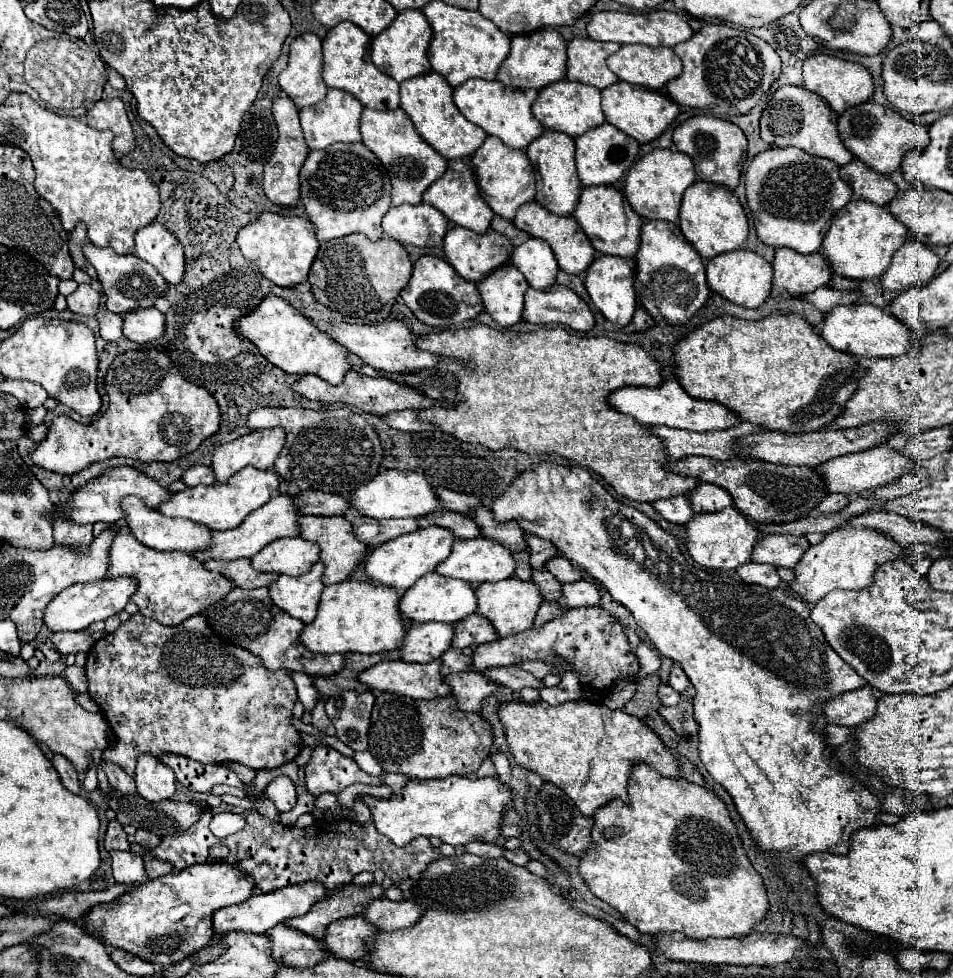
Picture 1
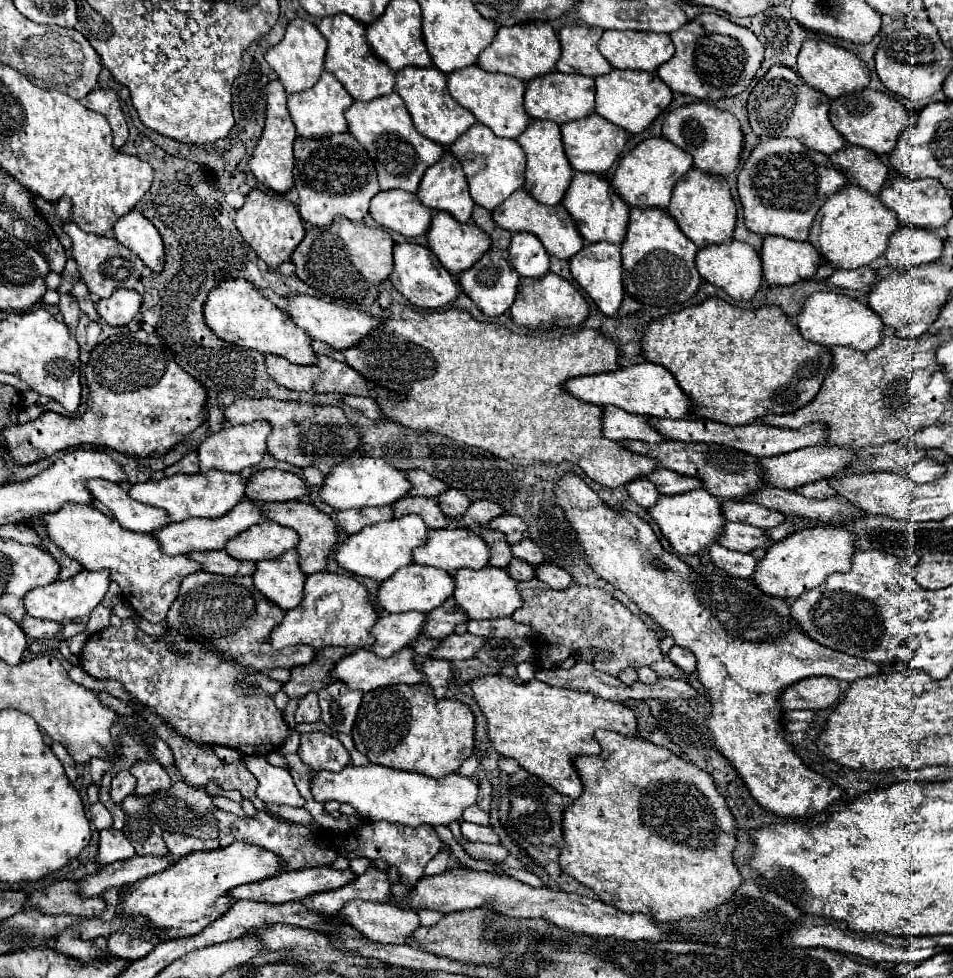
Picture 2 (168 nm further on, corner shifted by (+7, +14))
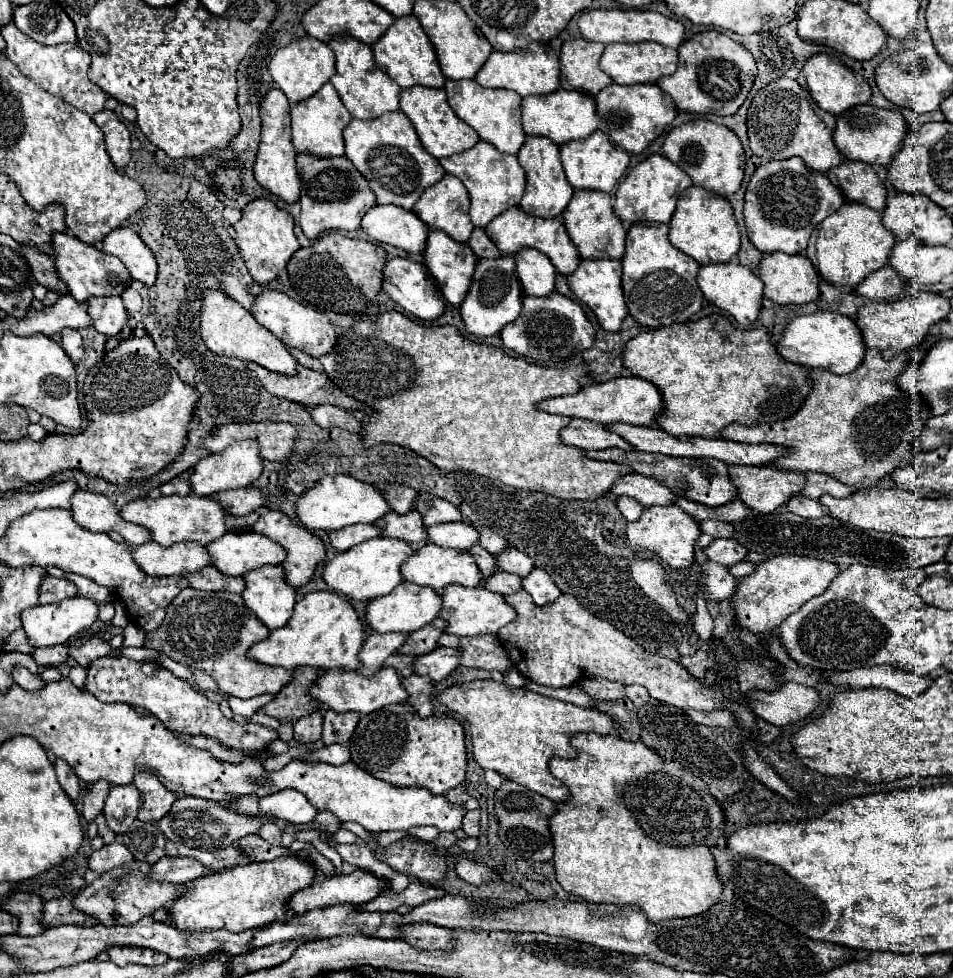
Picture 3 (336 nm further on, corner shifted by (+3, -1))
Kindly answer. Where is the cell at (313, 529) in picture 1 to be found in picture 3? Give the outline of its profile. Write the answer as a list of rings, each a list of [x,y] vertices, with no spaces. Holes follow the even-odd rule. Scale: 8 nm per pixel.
[[[264,510],[260,514],[260,518],[258,518],[258,522],[254,524],[254,532],[260,532],[260,534],[268,536],[270,540],[274,540],[274,542],[278,542],[278,544],[282,544],[286,548],[288,558],[282,564],[282,568],[284,568],[284,574],[286,574],[286,582],[290,586],[294,586],[294,588],[306,586],[312,580],[312,576],[316,572],[316,566],[326,558],[326,546],[324,546],[324,542],[318,536],[314,536],[312,532],[308,532],[304,526],[292,522],[284,512]]]

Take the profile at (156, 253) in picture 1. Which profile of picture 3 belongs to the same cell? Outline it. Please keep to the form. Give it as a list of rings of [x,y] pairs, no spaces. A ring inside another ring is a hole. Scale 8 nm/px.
[[[116,228],[104,238],[104,252],[118,256],[128,268],[134,280],[144,282],[146,286],[154,286],[158,276],[158,264],[150,248],[142,242],[142,238],[132,228]]]

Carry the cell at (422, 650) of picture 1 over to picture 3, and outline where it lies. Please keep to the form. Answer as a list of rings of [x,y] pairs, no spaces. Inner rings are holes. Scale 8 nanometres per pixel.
[[[370,634],[360,650],[360,662],[362,666],[358,668],[364,676],[374,676],[376,672],[380,672],[384,668],[384,662],[388,656],[396,654],[398,648],[402,648],[402,644],[406,642],[406,634]]]

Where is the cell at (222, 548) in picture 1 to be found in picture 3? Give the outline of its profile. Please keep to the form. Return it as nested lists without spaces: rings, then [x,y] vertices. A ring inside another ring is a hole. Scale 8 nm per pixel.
[[[152,540],[142,546],[132,546],[132,552],[136,564],[150,576],[200,572],[204,566],[212,564],[208,548],[194,542],[178,542],[170,548],[162,548]]]

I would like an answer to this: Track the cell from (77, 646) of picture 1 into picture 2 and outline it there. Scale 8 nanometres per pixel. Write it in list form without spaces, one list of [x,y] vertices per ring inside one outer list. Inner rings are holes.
[[[26,615],[20,621],[20,629],[26,633],[26,637],[30,639],[52,639],[60,629],[62,623],[52,623],[52,621],[38,621],[30,615]]]

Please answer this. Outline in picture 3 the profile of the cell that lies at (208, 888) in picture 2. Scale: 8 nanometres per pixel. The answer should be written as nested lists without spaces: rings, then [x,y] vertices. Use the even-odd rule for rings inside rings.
[[[284,856],[272,862],[250,862],[222,872],[210,872],[186,884],[184,892],[168,906],[170,926],[182,932],[244,932],[248,928],[262,928],[274,920],[290,920],[294,916],[284,908],[284,902],[298,890],[310,886],[314,868],[296,858]]]

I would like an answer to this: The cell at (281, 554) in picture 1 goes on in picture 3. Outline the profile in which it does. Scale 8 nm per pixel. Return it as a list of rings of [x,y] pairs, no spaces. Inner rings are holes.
[[[254,530],[250,532],[226,532],[222,538],[208,544],[214,566],[228,576],[244,576],[250,570],[282,564],[286,550]]]

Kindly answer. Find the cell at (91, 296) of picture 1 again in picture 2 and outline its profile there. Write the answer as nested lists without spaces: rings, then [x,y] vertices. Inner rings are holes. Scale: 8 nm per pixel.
[[[66,293],[66,295],[62,295],[62,297],[60,297],[58,307],[60,307],[60,313],[62,313],[62,317],[64,317],[66,327],[68,327],[70,331],[74,331],[74,329],[76,329],[76,325],[78,325],[78,319],[80,319],[78,303],[76,303],[76,301]]]

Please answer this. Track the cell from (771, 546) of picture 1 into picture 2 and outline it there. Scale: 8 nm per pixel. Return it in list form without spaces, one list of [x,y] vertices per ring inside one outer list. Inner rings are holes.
[[[726,523],[718,537],[718,543],[726,549],[750,553],[756,547],[770,547],[772,541],[764,535],[764,529],[746,523]]]

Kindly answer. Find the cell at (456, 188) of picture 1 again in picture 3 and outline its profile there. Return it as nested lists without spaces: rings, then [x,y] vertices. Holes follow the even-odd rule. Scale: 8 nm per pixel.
[[[446,174],[440,182],[424,190],[414,204],[414,214],[430,228],[446,232],[456,242],[466,242],[474,230],[468,218],[468,206],[470,198],[464,184],[456,176]]]

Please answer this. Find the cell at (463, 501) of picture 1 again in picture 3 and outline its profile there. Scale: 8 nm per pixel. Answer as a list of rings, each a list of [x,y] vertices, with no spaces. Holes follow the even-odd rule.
[[[386,484],[384,486],[384,496],[388,500],[388,504],[392,506],[394,512],[398,514],[406,514],[410,510],[414,510],[414,504],[418,500],[418,490],[410,488],[410,486],[402,486],[402,484]]]

